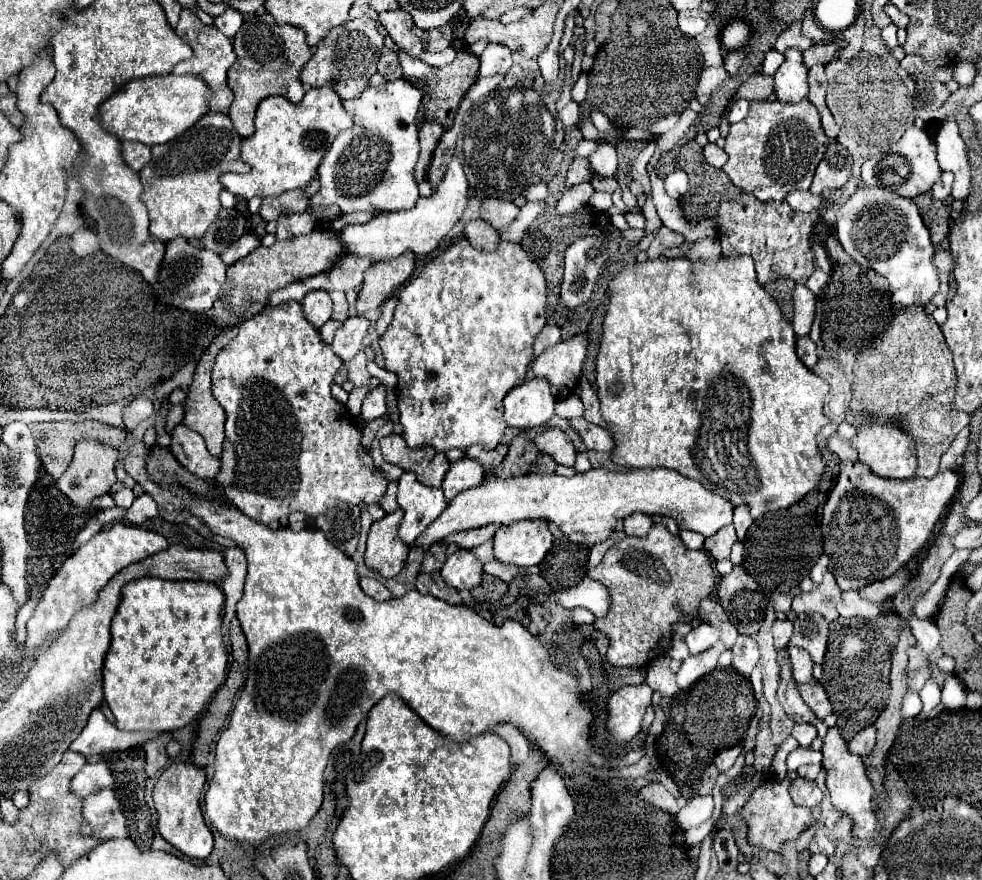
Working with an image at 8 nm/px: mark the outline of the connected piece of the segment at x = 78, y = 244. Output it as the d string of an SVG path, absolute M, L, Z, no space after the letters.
M80 229L70 237L70 249L78 255L78 257L86 257L86 255L94 255L100 251L100 239L92 229Z

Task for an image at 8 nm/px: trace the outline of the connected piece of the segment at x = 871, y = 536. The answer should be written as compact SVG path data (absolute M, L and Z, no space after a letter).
M844 463L838 483L832 489L822 517L822 531L824 531L824 553L830 557L828 569L836 575L840 589L860 589L870 585L872 581L880 581L896 573L904 563L908 563L932 537L936 523L946 515L950 501L958 489L960 477L956 471L944 471L934 475L932 479L880 479L872 475L868 467L862 463Z

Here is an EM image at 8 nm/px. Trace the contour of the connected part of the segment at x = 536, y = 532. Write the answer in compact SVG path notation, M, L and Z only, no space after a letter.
M516 521L494 535L494 557L516 567L538 565L552 547L548 521Z

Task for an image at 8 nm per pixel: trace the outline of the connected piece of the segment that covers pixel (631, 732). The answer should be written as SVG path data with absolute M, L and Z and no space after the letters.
M648 683L642 685L626 685L618 689L608 699L608 723L606 729L610 731L616 743L626 743L640 731L642 717L650 707L652 689Z

